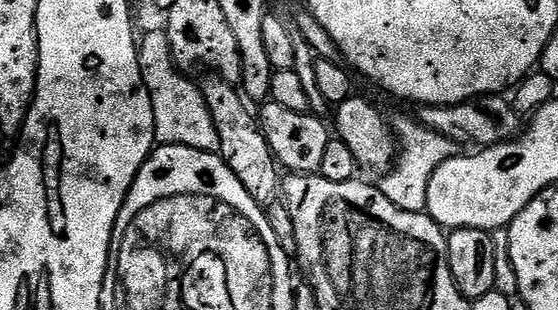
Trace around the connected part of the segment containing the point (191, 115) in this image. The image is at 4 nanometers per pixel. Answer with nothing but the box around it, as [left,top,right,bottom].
[138,30,220,152]

